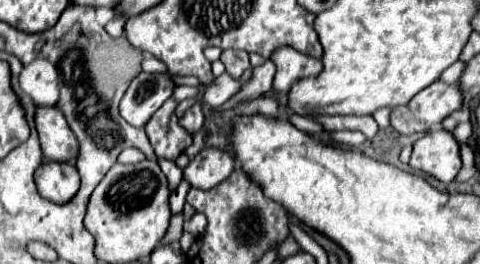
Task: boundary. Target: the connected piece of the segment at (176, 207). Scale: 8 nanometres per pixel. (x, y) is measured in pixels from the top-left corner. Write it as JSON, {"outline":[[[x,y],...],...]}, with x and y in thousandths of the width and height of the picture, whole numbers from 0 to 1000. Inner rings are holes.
{"outline":[[[385,689],[373,697],[373,712],[356,735],[352,765],[356,765],[356,811],[373,811],[381,795],[381,773],[385,773],[385,742],[394,727],[394,705]]]}

